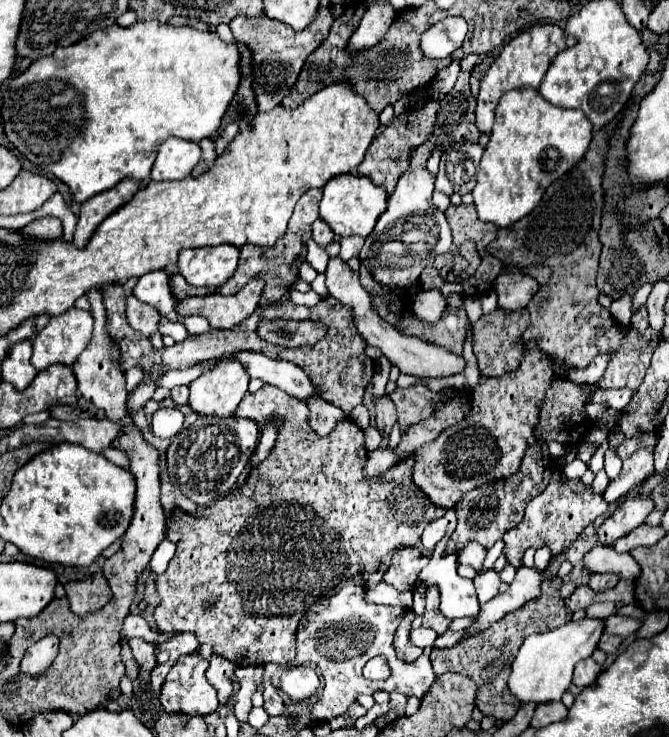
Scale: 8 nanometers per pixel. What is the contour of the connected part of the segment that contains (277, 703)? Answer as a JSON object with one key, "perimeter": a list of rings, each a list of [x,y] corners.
{"perimeter":[[[267,663],[265,665],[265,675],[263,675],[263,687],[265,687],[263,697],[265,697],[265,705],[263,707],[265,707],[265,711],[269,715],[285,715],[287,713],[285,701],[279,697],[277,687],[273,687],[273,683],[271,683],[271,675],[275,673],[275,669],[279,669],[279,667],[273,665],[273,663]]]}

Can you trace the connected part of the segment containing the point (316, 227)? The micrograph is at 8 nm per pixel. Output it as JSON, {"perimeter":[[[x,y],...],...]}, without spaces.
{"perimeter":[[[317,219],[313,223],[313,239],[321,249],[325,249],[329,243],[333,243],[333,231],[329,229],[329,225],[325,225],[325,221]]]}

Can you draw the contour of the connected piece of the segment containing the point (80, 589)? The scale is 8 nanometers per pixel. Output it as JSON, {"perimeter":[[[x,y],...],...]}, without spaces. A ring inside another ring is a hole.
{"perimeter":[[[101,573],[89,575],[83,581],[71,581],[65,585],[71,611],[79,617],[87,617],[105,607],[111,601],[111,589]]]}

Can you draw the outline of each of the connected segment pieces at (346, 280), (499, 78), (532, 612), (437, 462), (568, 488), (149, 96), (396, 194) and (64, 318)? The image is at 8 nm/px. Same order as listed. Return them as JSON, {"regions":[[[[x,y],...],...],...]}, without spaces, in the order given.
{"regions":[[[[339,257],[329,259],[325,275],[327,275],[327,289],[329,289],[331,297],[339,299],[341,305],[351,309],[351,317],[353,317],[353,323],[355,323],[359,335],[367,341],[367,345],[379,347],[383,351],[383,355],[387,355],[391,359],[391,363],[401,369],[401,373],[417,375],[417,377],[449,377],[449,375],[455,375],[455,373],[463,371],[463,367],[465,367],[465,359],[463,357],[453,355],[453,353],[449,353],[443,347],[429,345],[429,343],[425,343],[425,341],[421,341],[417,337],[405,337],[393,325],[383,321],[379,317],[377,307],[373,305],[369,293],[359,283],[359,273],[353,271],[353,275],[351,275],[351,271],[349,271],[345,261],[341,261]]],[[[540,21],[531,25],[529,29],[525,29],[523,33],[519,33],[517,37],[513,37],[503,47],[501,55],[493,61],[493,65],[481,79],[481,91],[477,97],[477,129],[481,133],[491,133],[493,119],[495,119],[495,107],[503,93],[507,93],[511,89],[519,89],[519,87],[533,87],[533,89],[539,87],[553,57],[569,47],[566,37],[564,30],[559,25]]],[[[557,575],[549,577],[549,579],[545,579],[541,583],[541,597],[537,597],[537,599],[525,603],[523,607],[511,611],[507,617],[499,619],[495,625],[487,627],[485,631],[481,631],[477,635],[467,637],[465,641],[457,643],[455,647],[433,649],[431,651],[431,663],[433,663],[435,674],[440,675],[447,671],[465,673],[467,677],[471,677],[479,685],[475,705],[483,711],[483,715],[491,715],[491,717],[495,717],[499,721],[511,719],[519,709],[519,701],[507,689],[507,677],[509,675],[497,675],[497,673],[501,671],[503,665],[511,665],[521,641],[527,635],[551,631],[551,629],[557,629],[557,627],[565,625],[567,621],[571,621],[571,613],[565,611],[563,597],[559,593],[561,585],[563,585],[561,577],[557,577]]],[[[535,345],[525,351],[517,371],[501,377],[481,377],[471,393],[471,413],[437,437],[433,445],[417,449],[413,481],[429,495],[435,505],[455,507],[455,503],[483,483],[511,477],[519,471],[521,459],[527,451],[527,439],[537,427],[539,409],[545,401],[545,391],[553,383],[555,373]]],[[[557,469],[553,473],[547,489],[527,503],[525,517],[523,517],[521,525],[509,529],[507,535],[503,537],[505,539],[505,549],[503,551],[507,555],[507,561],[513,567],[521,565],[523,553],[529,548],[549,547],[555,557],[561,555],[567,547],[573,545],[573,541],[583,533],[583,529],[587,525],[591,525],[599,515],[603,515],[609,509],[603,495],[595,495],[591,491],[591,487],[579,489],[575,485],[581,485],[581,481],[579,479],[567,479],[565,473],[561,469]]],[[[139,21],[131,27],[119,27],[119,25],[111,25],[107,29],[99,29],[97,33],[91,33],[89,37],[65,47],[65,49],[57,49],[53,55],[49,57],[41,57],[37,61],[31,63],[31,67],[21,73],[15,75],[5,93],[3,93],[3,107],[1,107],[1,115],[3,115],[3,123],[5,123],[5,135],[7,139],[37,167],[53,173],[57,179],[61,179],[73,193],[77,203],[85,203],[87,199],[95,197],[101,191],[113,189],[117,183],[121,183],[123,179],[135,179],[139,183],[145,183],[151,175],[151,167],[155,161],[157,147],[167,139],[167,137],[185,137],[189,141],[199,143],[205,137],[213,137],[221,125],[221,119],[225,115],[225,111],[229,109],[233,97],[237,95],[237,89],[241,85],[241,53],[235,41],[231,41],[229,45],[217,35],[217,33],[209,33],[209,31],[197,31],[191,27],[171,27],[171,25],[161,25],[157,21]]],[[[407,169],[403,173],[403,177],[399,179],[395,191],[389,195],[387,199],[387,209],[383,211],[383,215],[379,217],[375,229],[371,231],[371,235],[365,239],[365,245],[361,249],[359,259],[363,263],[367,263],[373,279],[385,287],[391,289],[411,289],[417,285],[417,279],[421,275],[421,271],[435,261],[437,255],[445,255],[451,253],[453,247],[453,235],[451,235],[451,227],[445,219],[445,215],[433,207],[431,203],[431,195],[433,195],[433,183],[435,179],[431,177],[431,173],[425,169]]],[[[71,307],[69,311],[57,315],[57,317],[51,317],[51,321],[33,339],[33,357],[31,357],[33,367],[37,371],[43,371],[53,363],[73,365],[75,359],[87,349],[87,345],[91,341],[91,331],[93,331],[93,315],[89,311]]]]}

